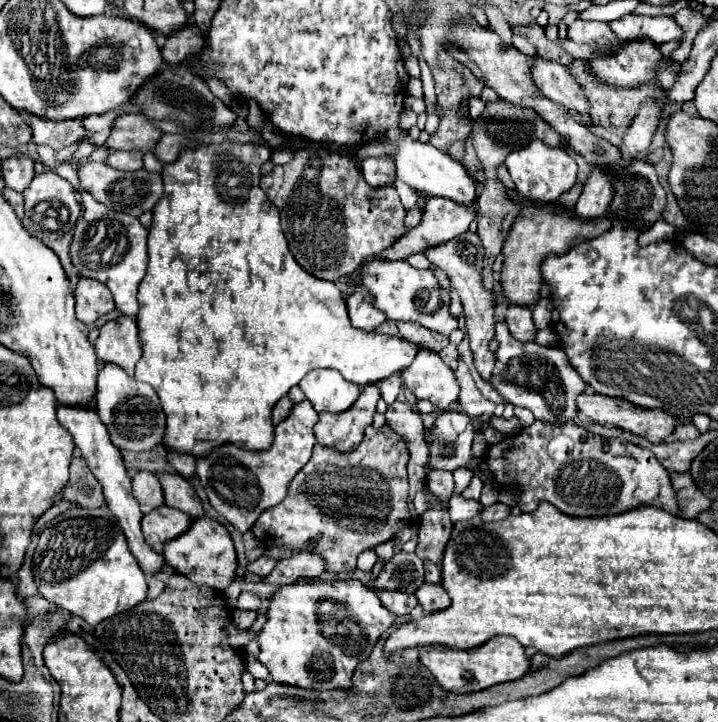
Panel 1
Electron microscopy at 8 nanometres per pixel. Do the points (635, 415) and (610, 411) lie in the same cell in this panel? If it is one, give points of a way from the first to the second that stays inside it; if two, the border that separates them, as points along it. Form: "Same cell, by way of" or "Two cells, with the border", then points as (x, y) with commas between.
Same cell, by way of (621, 414)

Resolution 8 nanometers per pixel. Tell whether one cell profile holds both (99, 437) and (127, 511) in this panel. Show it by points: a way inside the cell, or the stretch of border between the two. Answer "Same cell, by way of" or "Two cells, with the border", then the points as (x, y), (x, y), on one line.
Same cell, by way of (123, 503)

